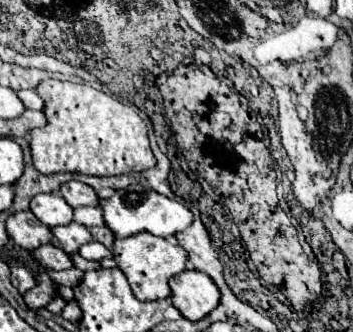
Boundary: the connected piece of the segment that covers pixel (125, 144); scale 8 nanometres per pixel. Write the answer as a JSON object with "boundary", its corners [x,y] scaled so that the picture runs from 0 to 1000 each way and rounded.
{"boundary":[[[127,238],[105,262],[127,304],[133,377],[88,395],[93,497],[116,521],[241,521],[275,533],[388,521],[439,503],[445,479],[422,443],[416,377],[394,340],[292,274],[235,250]]]}

